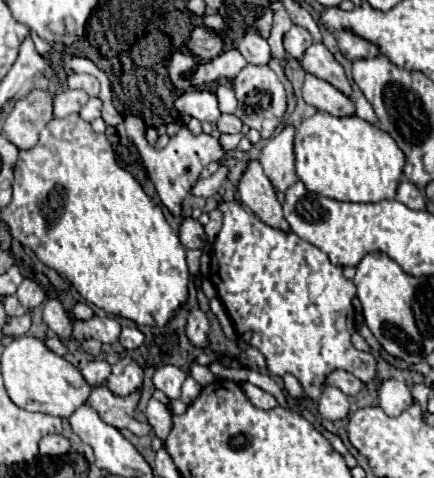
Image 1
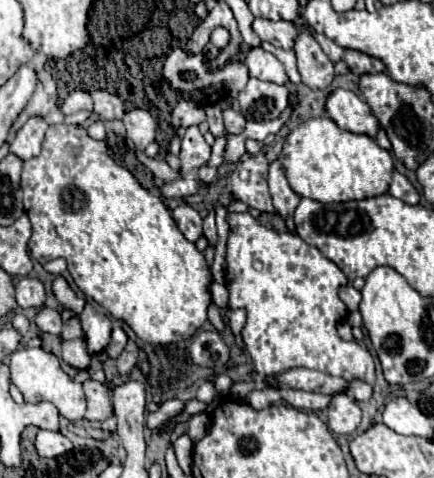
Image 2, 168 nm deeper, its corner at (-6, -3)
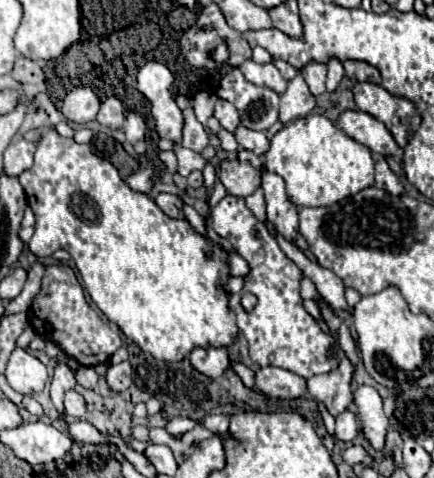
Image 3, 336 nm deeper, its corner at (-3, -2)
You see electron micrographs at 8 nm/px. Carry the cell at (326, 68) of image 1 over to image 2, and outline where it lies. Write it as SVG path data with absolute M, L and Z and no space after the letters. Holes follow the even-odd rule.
M303 17L295 21L295 25L301 29L299 43L295 43L297 53L297 67L301 73L301 81L311 89L327 89L329 83L335 77L335 69L331 59L323 53L323 49L317 45L313 35L309 35L303 27Z

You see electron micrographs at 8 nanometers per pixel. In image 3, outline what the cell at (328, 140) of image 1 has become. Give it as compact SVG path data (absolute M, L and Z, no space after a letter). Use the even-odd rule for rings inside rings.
M318 114L298 118L278 130L270 138L264 164L268 172L284 180L286 196L294 206L330 206L374 184L372 152Z

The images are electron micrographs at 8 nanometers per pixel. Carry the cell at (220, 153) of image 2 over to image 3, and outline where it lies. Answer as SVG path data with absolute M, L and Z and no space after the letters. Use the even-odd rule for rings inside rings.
M174 144L174 152L178 158L178 174L188 176L192 170L202 170L206 166L206 158L184 148L182 144Z

